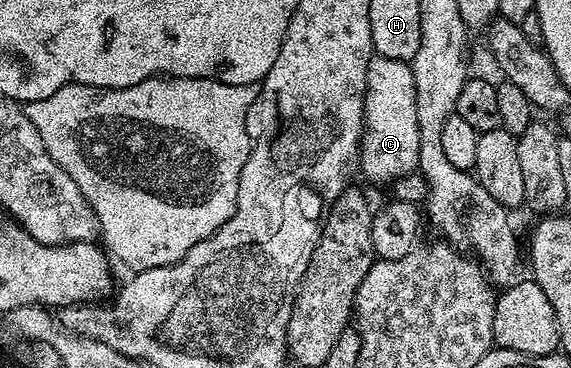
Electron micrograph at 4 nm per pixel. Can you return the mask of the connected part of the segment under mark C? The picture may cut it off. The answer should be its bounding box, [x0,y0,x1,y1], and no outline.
[359,57,419,185]

